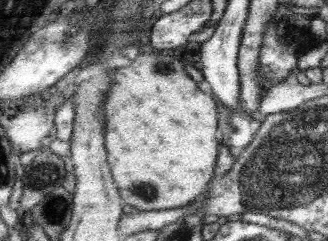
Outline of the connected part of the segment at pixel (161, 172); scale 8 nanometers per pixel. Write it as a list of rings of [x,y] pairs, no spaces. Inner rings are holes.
[[[134,52],[132,62],[129,66],[115,69],[115,84],[112,90],[108,90],[108,102],[104,102],[104,114],[108,114],[108,158],[112,158],[111,174],[122,192],[124,204],[129,204],[138,211],[156,211],[166,209],[183,208],[196,200],[206,189],[206,184],[212,178],[216,154],[218,154],[218,140],[216,140],[216,130],[218,130],[218,108],[216,100],[208,94],[204,94],[196,82],[186,74],[184,64],[180,62],[180,57],[168,56],[168,52],[139,53]]]

